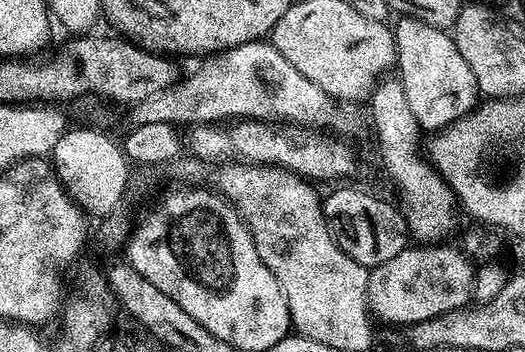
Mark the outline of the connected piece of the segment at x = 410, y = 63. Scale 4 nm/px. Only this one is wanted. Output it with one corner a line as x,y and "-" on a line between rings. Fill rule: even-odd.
400,18
397,21
397,24
394,24
394,35
398,57
398,79
405,88
407,101
410,102
410,107
420,123
421,129
439,130
455,123
461,116
467,116
477,107
476,96
481,95
481,90
476,85
476,79
470,66
466,66
466,58
462,58
462,54
458,54
458,46
452,40
451,35
445,29
435,28
421,20

